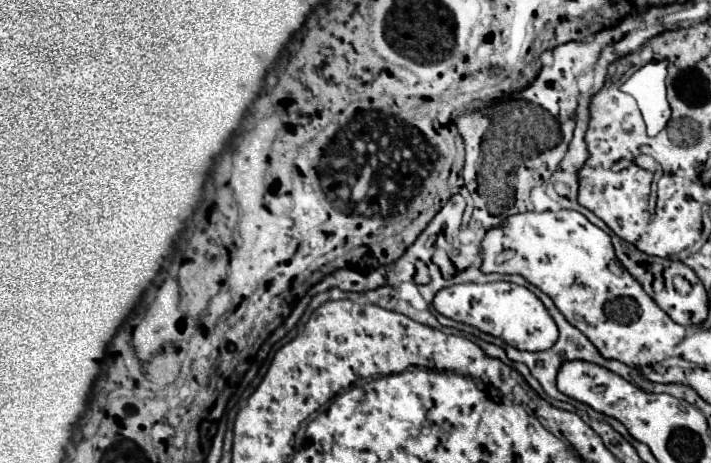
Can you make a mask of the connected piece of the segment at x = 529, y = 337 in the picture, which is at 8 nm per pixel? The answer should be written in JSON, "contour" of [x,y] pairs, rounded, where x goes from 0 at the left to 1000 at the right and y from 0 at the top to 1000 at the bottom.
{"contour":[[[688,609],[688,613],[640,613],[615,631],[609,661],[623,683],[660,700],[677,717],[707,730],[713,743],[730,756],[769,756],[783,734],[783,704],[764,652],[736,618],[719,609]]]}

